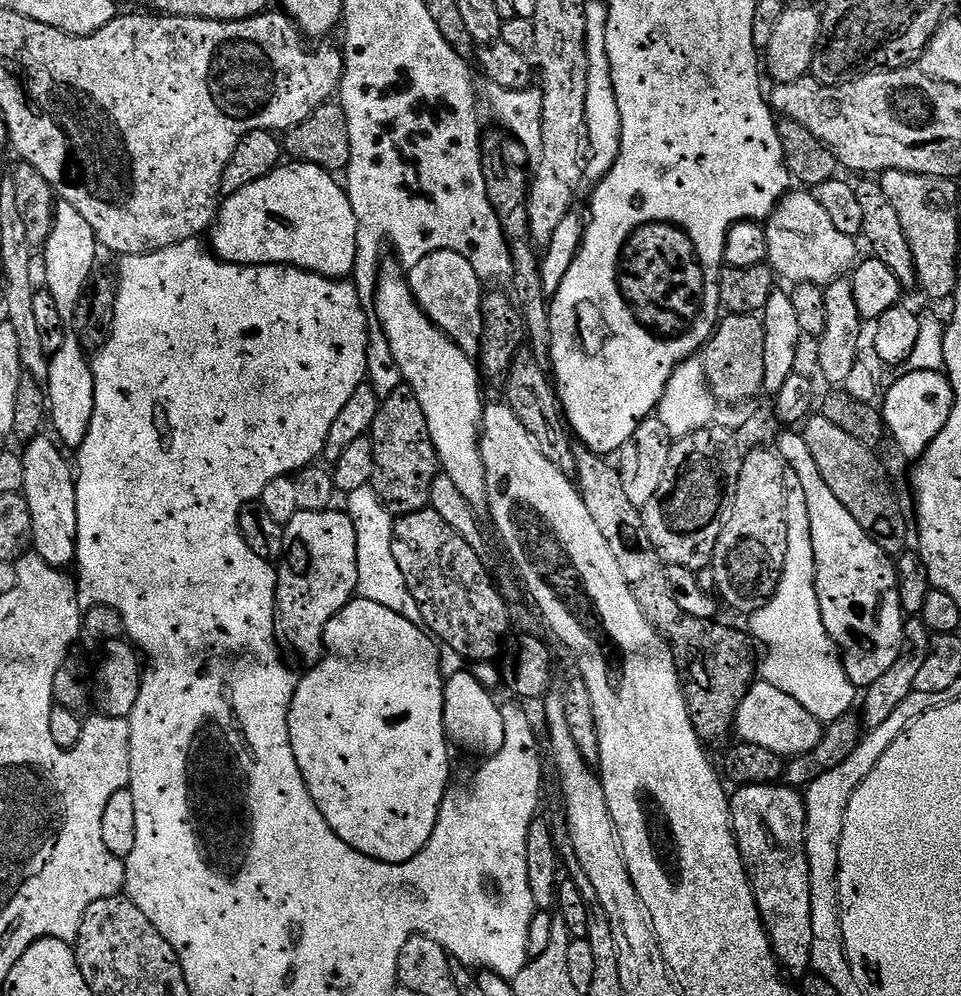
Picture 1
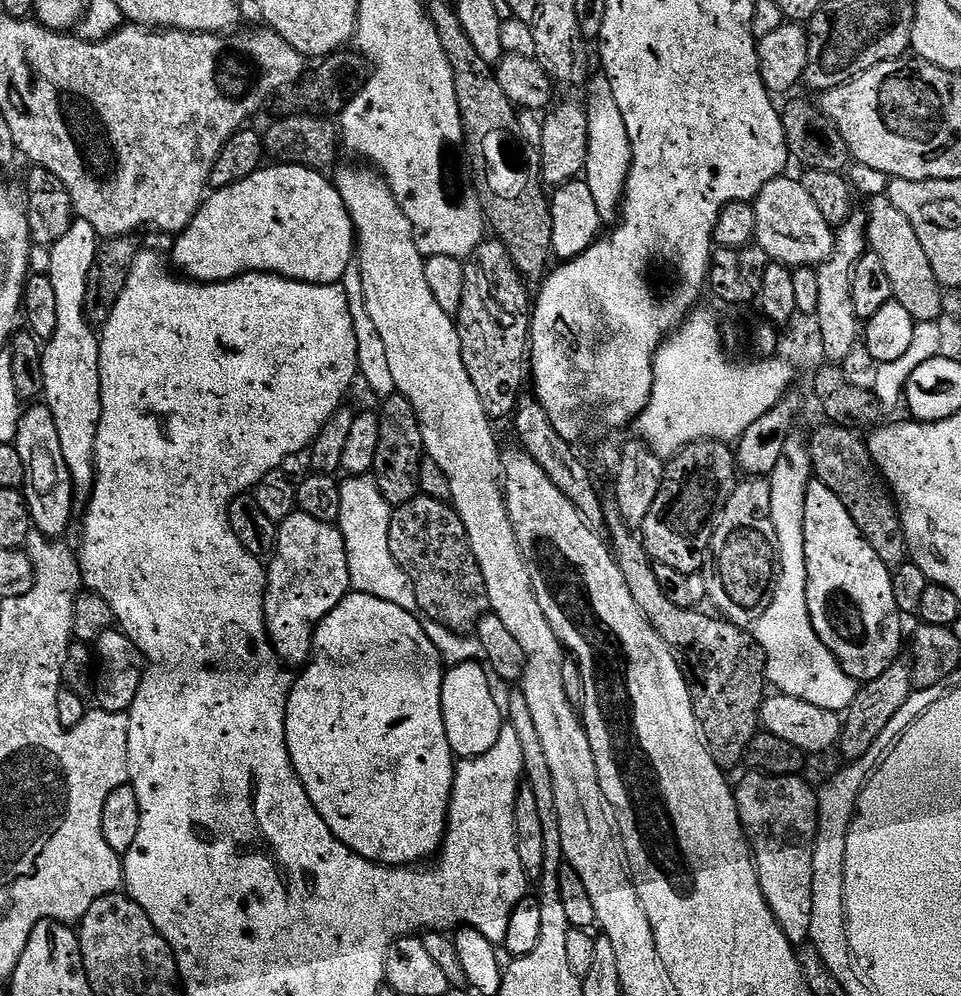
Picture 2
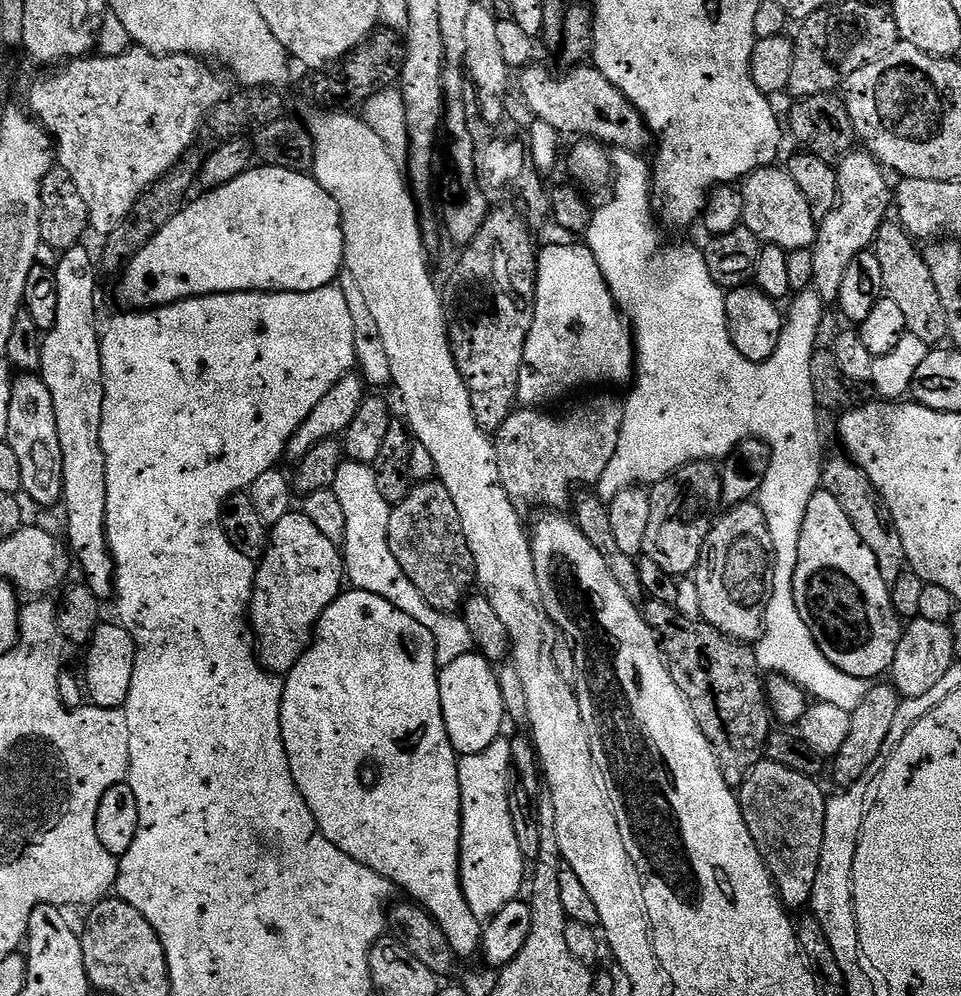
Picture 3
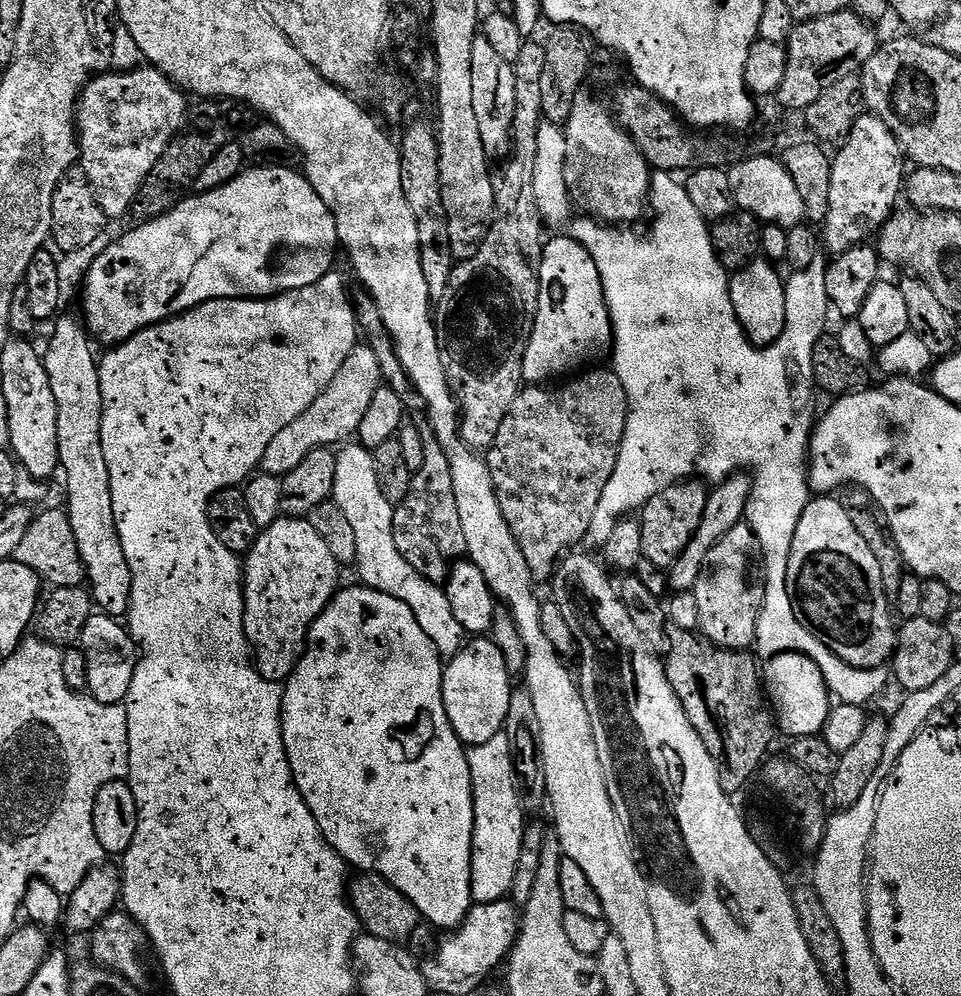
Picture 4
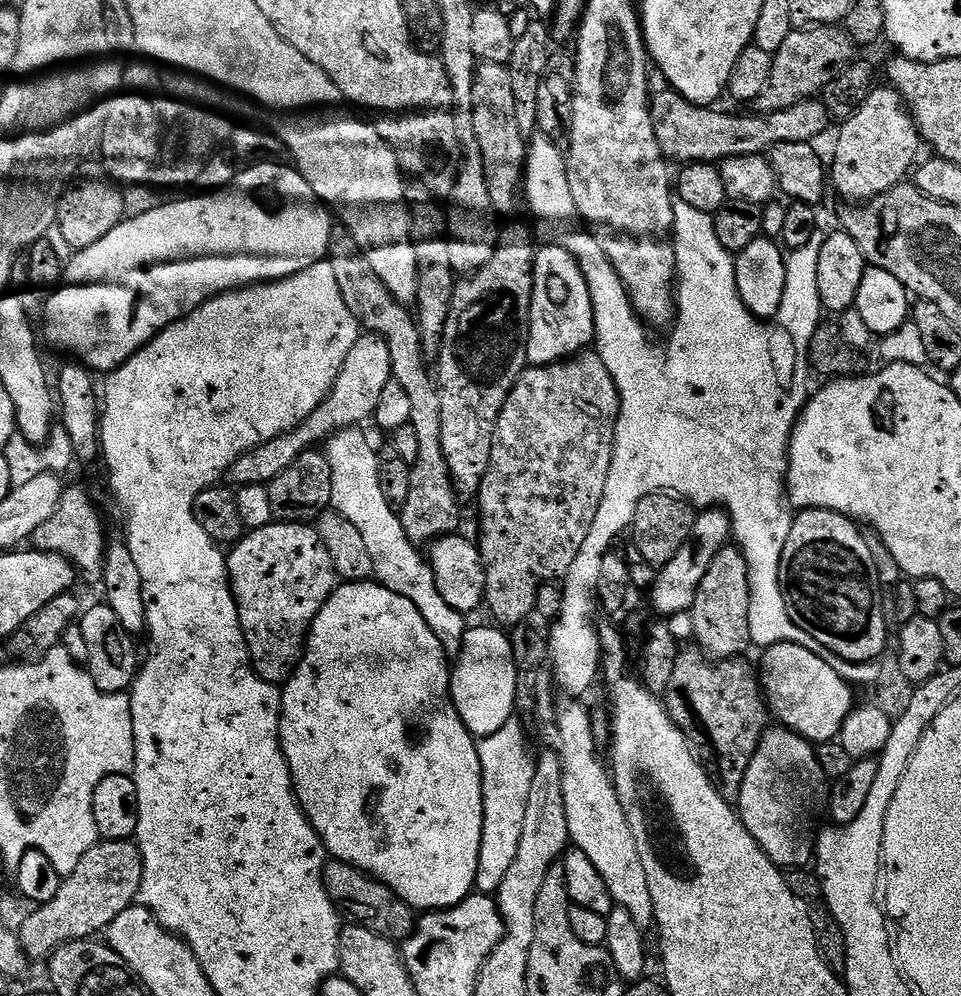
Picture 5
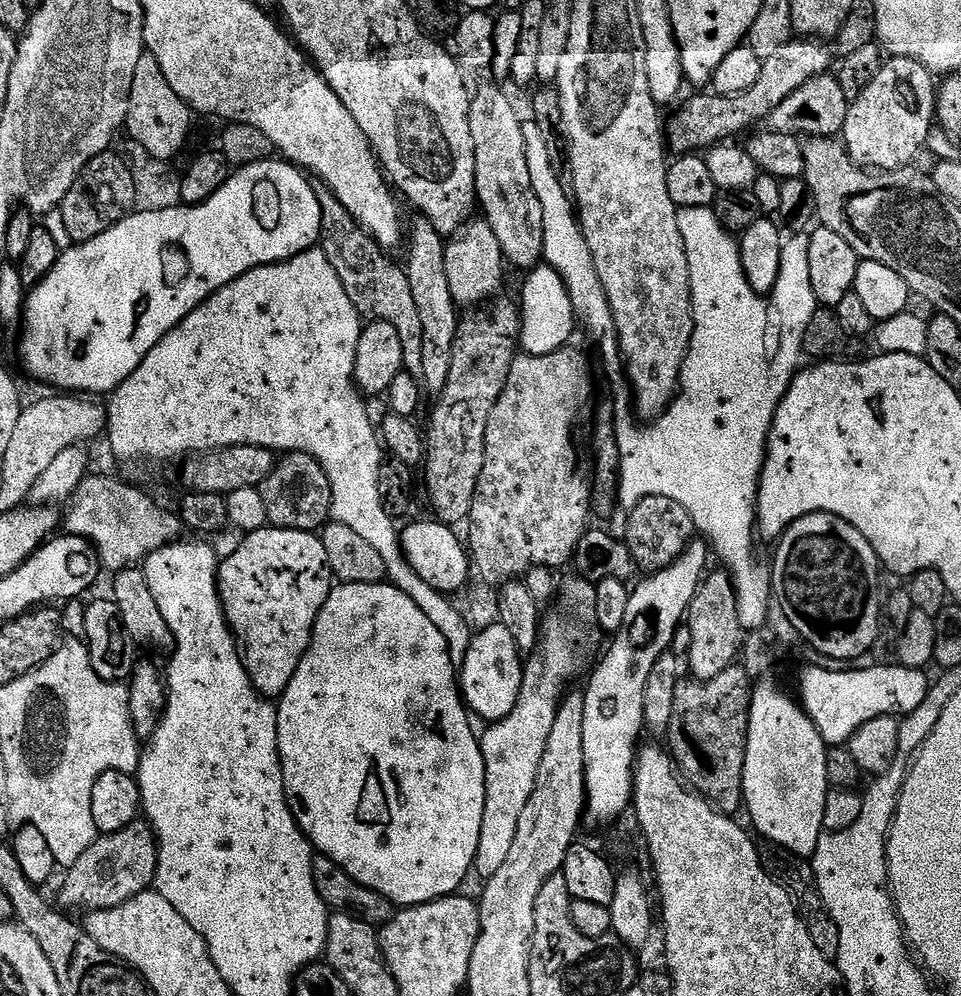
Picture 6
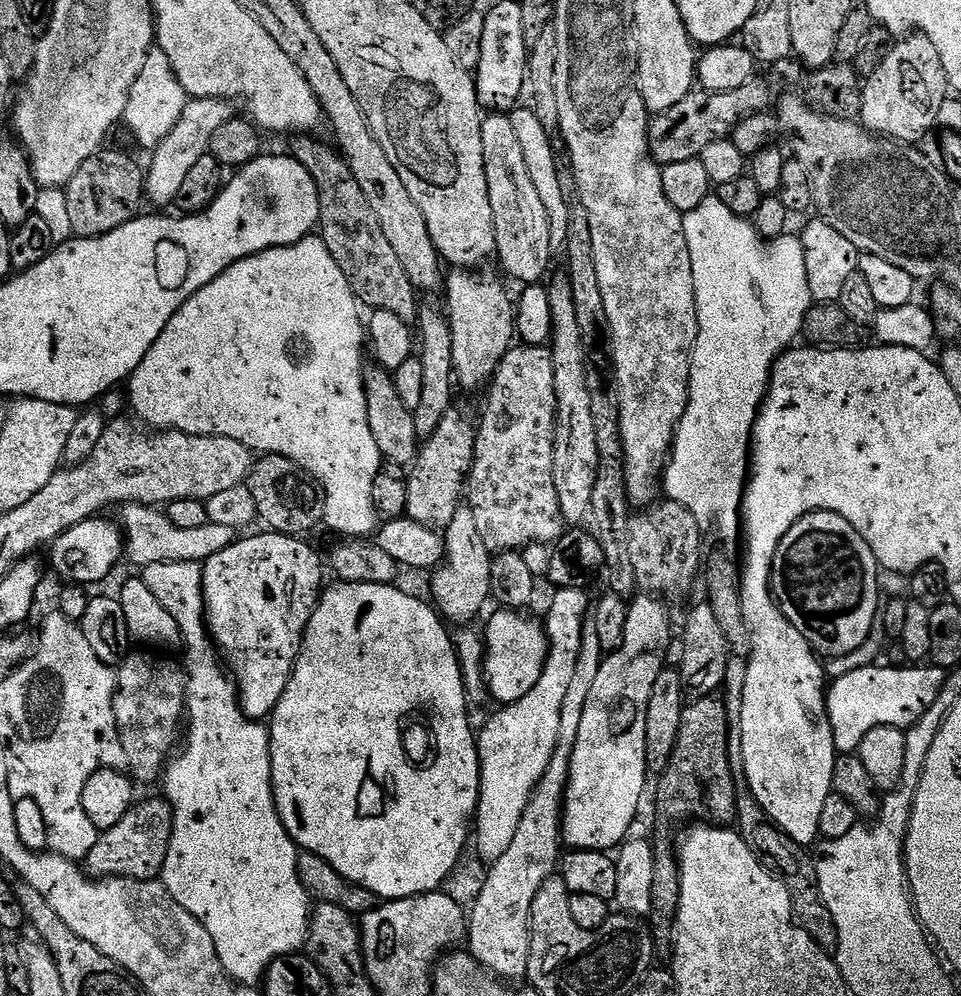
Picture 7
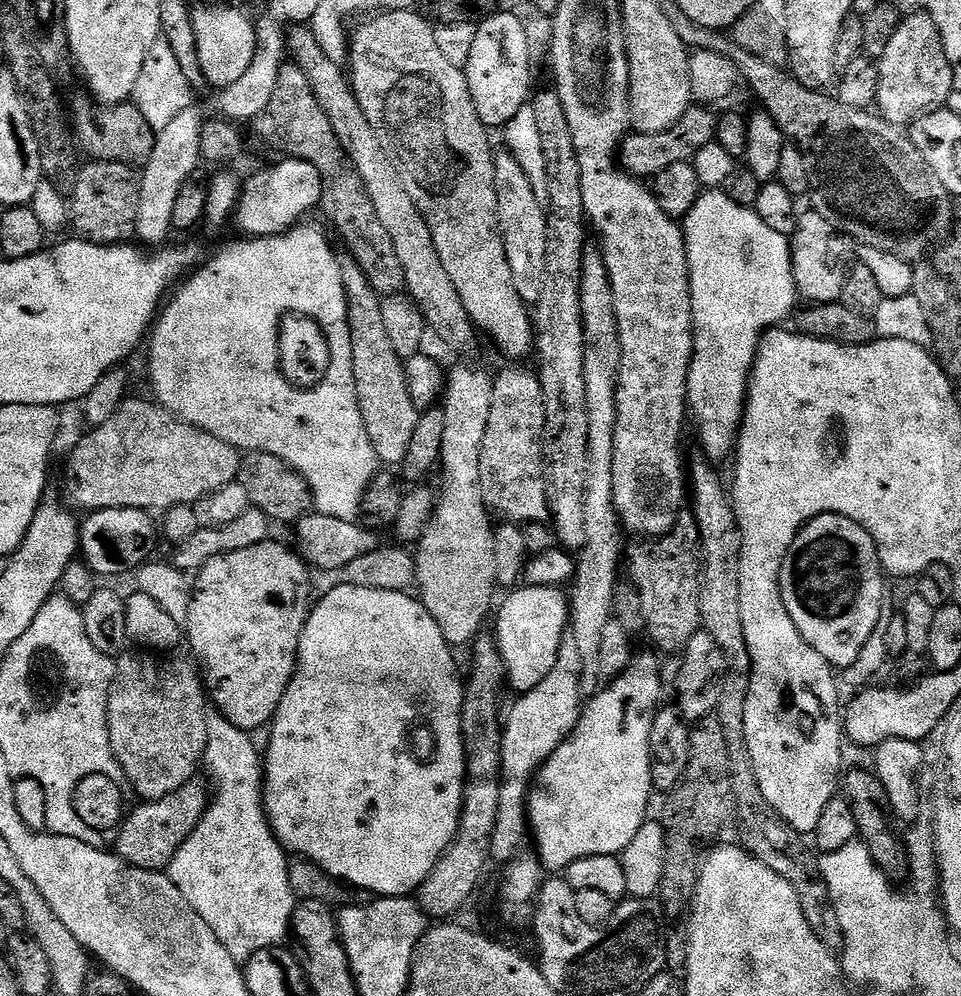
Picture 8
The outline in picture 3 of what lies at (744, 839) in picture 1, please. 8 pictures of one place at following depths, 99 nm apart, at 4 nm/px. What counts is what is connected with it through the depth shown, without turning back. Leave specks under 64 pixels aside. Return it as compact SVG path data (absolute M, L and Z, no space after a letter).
M765 758L749 770L738 789L746 826L776 881L780 899L789 910L807 909L811 905L814 878L818 878L828 802L826 792L816 783L813 777L798 774L798 770L778 766L778 762Z

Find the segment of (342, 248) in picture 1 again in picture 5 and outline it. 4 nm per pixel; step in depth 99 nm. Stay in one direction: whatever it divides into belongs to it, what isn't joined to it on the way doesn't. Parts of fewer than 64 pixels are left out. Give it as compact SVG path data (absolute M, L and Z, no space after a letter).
M284 162L253 163L251 166L245 167L248 168L245 172L244 169L237 171L234 182L227 184L219 192L196 194L200 196L192 196L189 200L176 200L173 204L160 204L157 208L142 213L141 216L129 215L121 220L118 226L114 226L114 230L110 230L110 234L106 234L106 238L94 242L94 246L79 249L66 264L62 283L47 297L49 300L48 309L44 312L43 335L45 332L54 347L69 352L72 355L69 357L75 358L85 368L107 374L115 368L121 368L135 352L146 347L160 331L170 327L174 322L178 322L183 316L189 316L195 308L201 308L207 300L212 300L215 296L221 296L223 292L230 292L237 288L246 288L274 280L285 280L325 259L328 255L334 227L333 213L320 203L314 190L310 190L306 178L302 178L302 174L297 172L295 167L288 165L287 168L286 165L287 163Z

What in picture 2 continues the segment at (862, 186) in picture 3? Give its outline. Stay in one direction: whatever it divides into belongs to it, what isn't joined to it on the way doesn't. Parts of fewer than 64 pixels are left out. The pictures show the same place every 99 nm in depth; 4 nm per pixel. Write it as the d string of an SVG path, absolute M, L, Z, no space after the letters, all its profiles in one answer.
M853 211L852 215L835 229L836 246L830 258L816 268L819 292L816 316L822 330L823 349L826 361L833 365L843 365L846 354L854 350L854 346L862 336L862 322L854 310L854 286L852 275L854 266L868 248L868 217L863 211Z

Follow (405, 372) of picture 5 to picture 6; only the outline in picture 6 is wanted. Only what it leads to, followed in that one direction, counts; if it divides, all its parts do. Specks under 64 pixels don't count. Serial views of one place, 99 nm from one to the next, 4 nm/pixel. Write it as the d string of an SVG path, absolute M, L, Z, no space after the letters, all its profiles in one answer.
M318 179L312 180L312 189L322 206L322 226L320 227L319 247L324 249L330 266L338 274L350 302L356 311L369 321L390 322L402 338L402 358L404 371L411 376L422 377L422 321L418 319L418 306L414 303L414 293L410 290L407 271L391 260L370 233L338 202L338 198Z

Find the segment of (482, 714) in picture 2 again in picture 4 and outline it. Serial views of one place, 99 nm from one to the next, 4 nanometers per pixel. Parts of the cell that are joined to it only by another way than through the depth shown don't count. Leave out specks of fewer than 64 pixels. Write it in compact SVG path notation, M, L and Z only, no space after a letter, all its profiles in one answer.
M491 638L469 639L460 653L447 661L444 705L450 726L454 726L465 746L490 742L490 738L501 735L513 691L514 677L508 673L508 659Z

